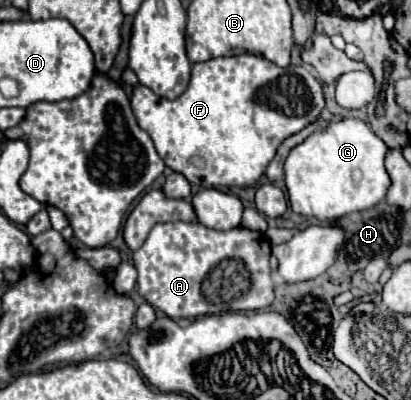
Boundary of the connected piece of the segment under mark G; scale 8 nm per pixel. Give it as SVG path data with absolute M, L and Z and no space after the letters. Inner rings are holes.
M340 117L332 119L330 125L314 131L310 137L306 137L300 145L296 145L290 155L284 161L284 177L286 177L286 191L290 199L290 207L298 215L316 217L320 221L332 221L338 217L344 217L348 213L364 211L368 207L374 207L378 201L386 197L386 191L390 187L390 177L384 169L384 153L386 143L376 137L368 123L354 117Z

